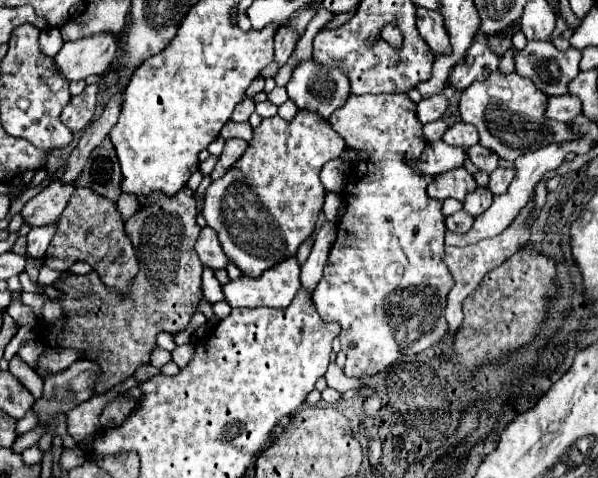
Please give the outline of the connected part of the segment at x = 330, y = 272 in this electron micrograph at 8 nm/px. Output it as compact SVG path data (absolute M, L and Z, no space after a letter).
M351 94L349 100L329 116L331 126L343 136L349 148L365 150L357 166L357 172L363 174L355 174L345 188L345 214L339 220L337 240L325 264L323 282L327 282L329 288L315 288L313 292L313 302L321 318L335 320L343 328L339 340L341 350L347 354L343 371L348 377L373 376L403 356L411 356L411 352L431 348L447 334L445 304L453 286L453 276L443 264L445 216L441 212L441 202L429 200L427 196L427 184L433 178L415 172L405 162L407 154L415 160L427 144L421 130L423 124L417 120L415 110L417 104L407 94Z

